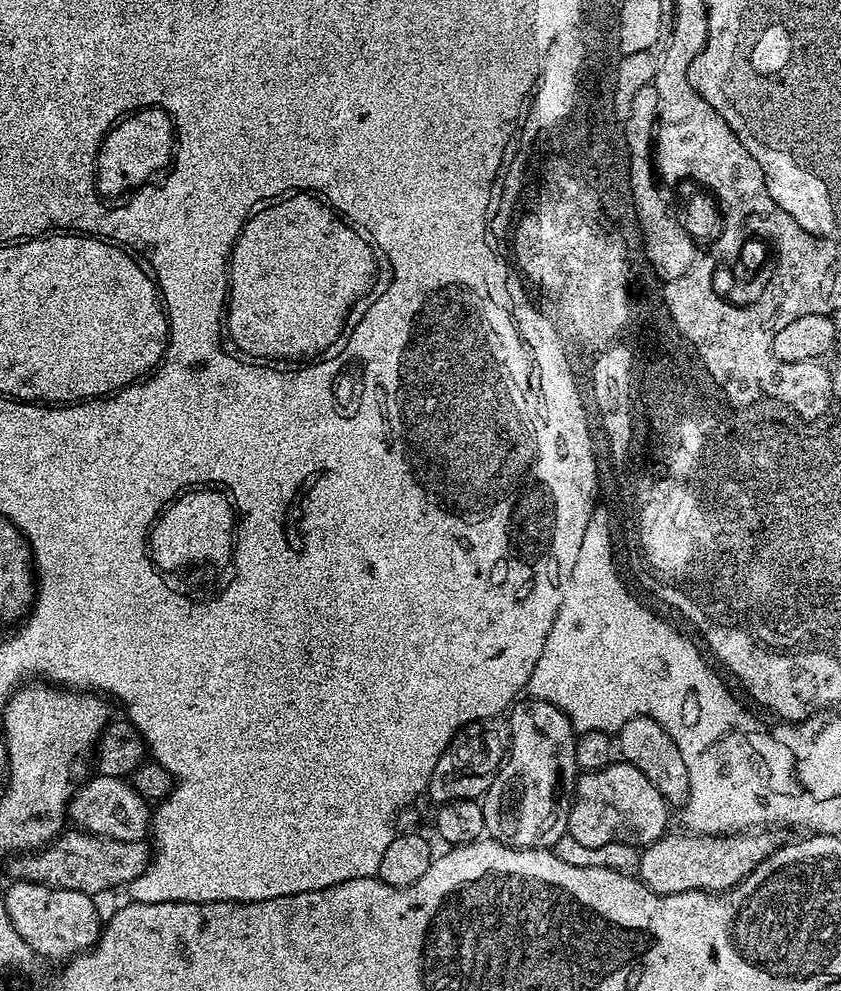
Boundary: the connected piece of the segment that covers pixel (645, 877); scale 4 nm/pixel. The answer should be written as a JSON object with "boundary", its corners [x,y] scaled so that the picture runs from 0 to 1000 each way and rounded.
{"boundary":[[[886,838],[874,842],[817,842],[799,844],[791,842],[761,860],[759,886],[775,900],[791,904],[798,900],[864,900],[874,892],[881,892],[911,866],[916,866],[929,855],[930,848],[918,838]]]}

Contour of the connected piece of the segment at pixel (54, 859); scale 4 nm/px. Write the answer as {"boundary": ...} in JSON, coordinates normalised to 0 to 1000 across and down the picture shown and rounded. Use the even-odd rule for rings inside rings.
{"boundary":[[[77,838],[61,852],[11,867],[7,875],[15,889],[34,888],[61,896],[93,898],[114,906],[118,900],[128,900],[141,892],[156,893],[176,877],[182,866],[183,860],[176,848],[145,850],[99,838]]]}

